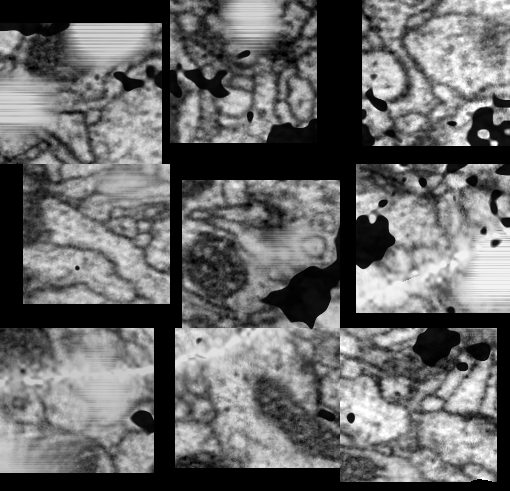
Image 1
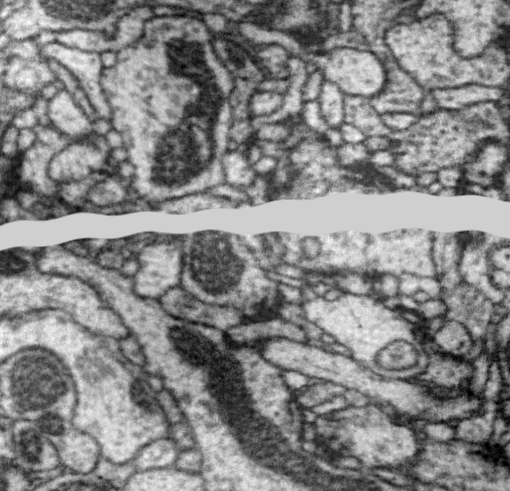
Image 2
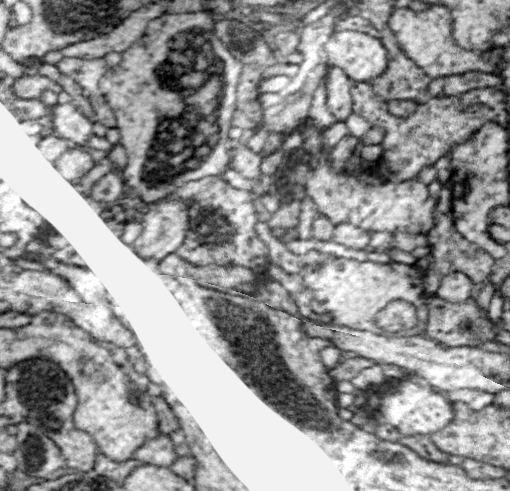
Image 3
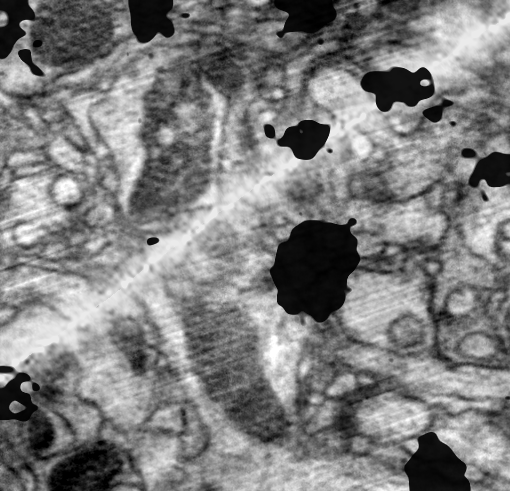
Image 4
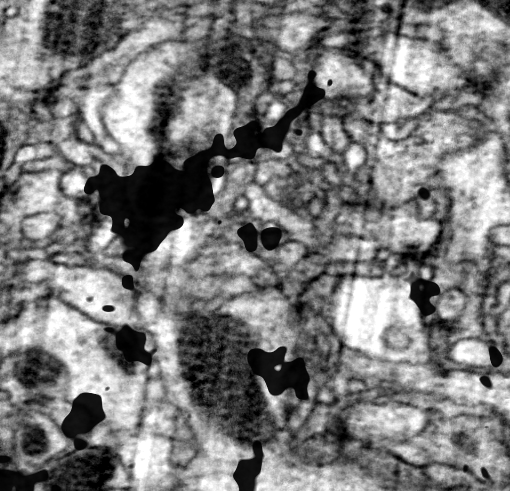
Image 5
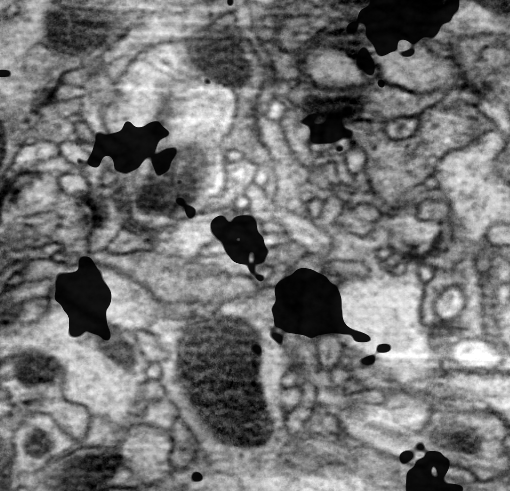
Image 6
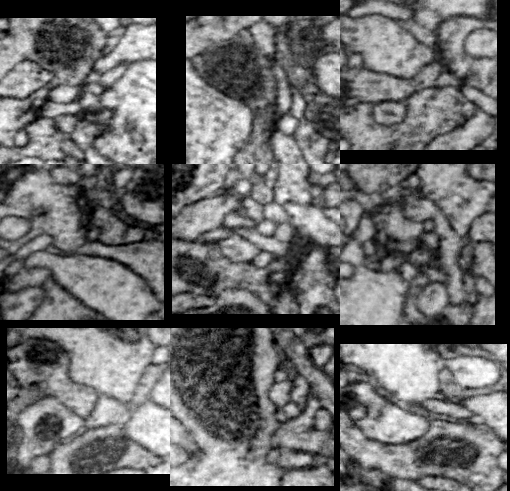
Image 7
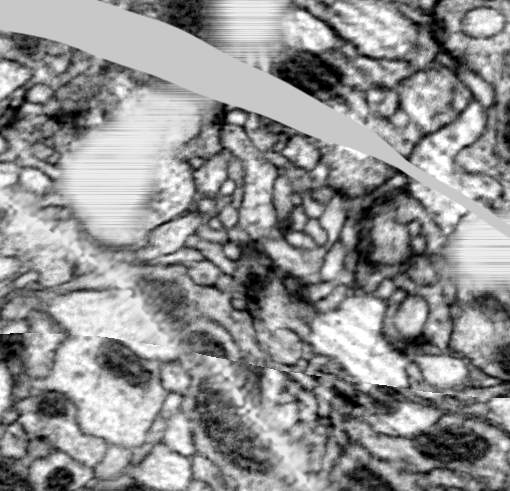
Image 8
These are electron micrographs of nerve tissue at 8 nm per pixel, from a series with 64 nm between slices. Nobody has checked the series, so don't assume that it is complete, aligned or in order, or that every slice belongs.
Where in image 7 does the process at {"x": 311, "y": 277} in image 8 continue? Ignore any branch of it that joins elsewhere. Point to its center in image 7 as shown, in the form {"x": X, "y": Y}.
{"x": 310, "y": 220}

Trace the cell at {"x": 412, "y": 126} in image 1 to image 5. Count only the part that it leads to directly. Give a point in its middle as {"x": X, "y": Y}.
{"x": 402, "y": 130}

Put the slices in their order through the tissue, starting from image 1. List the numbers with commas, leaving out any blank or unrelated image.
1, 2, 3, 4, 5, 6, 7, 8

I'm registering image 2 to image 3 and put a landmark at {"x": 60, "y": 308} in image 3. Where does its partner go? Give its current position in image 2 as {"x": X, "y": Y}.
{"x": 54, "y": 302}

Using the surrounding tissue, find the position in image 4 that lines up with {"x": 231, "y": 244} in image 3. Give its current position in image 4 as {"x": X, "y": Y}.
{"x": 240, "y": 259}

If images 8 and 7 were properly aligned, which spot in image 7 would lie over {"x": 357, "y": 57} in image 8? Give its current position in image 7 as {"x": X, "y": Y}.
{"x": 362, "y": 71}

